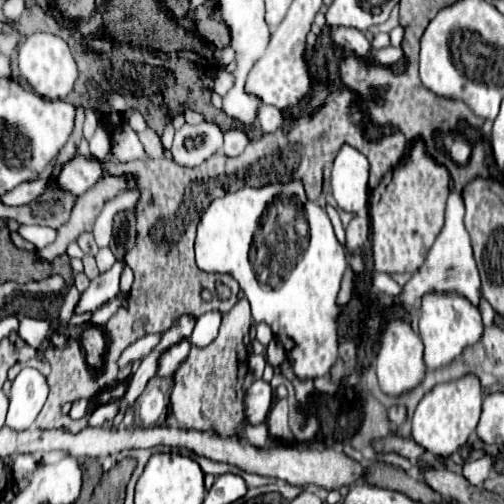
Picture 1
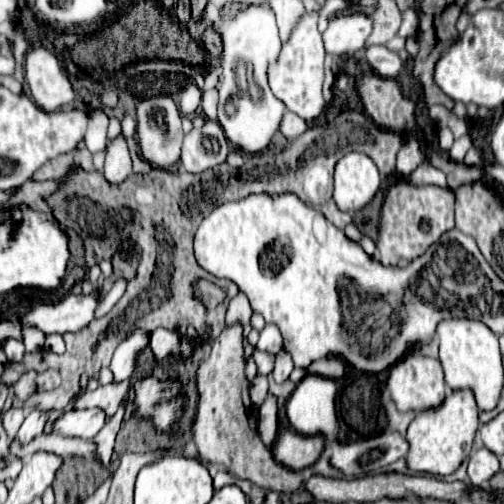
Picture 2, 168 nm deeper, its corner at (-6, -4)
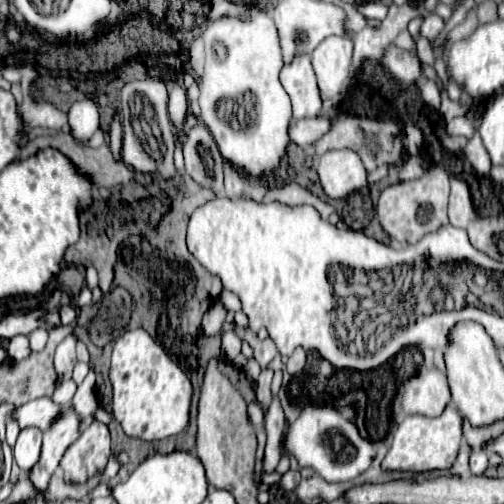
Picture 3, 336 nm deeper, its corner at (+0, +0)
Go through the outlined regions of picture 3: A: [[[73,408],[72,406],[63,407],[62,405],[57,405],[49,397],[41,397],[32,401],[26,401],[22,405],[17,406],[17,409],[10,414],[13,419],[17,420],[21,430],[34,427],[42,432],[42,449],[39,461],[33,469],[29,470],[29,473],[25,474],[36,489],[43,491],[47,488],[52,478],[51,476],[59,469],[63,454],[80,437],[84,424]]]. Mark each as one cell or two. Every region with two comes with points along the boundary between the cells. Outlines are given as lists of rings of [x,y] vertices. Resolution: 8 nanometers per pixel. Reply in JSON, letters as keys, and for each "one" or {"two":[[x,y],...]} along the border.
{"A":{"two":[[64,407],[52,420],[42,432]]}}

